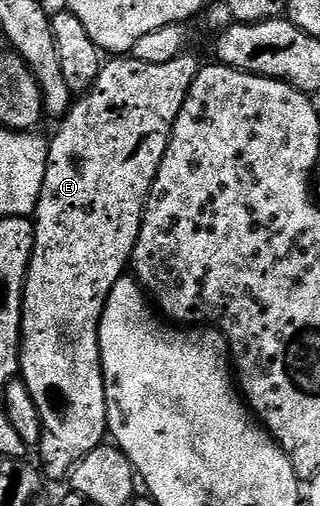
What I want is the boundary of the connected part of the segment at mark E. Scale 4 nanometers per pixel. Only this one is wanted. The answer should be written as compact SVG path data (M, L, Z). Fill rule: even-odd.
M185 51L179 57L170 59L170 63L142 63L131 55L120 55L115 59L105 60L101 64L100 74L92 88L68 110L68 113L59 122L60 130L48 141L46 175L34 214L36 242L32 258L28 264L28 277L24 281L24 317L20 320L20 373L23 380L30 383L32 398L38 407L38 415L42 419L44 433L40 436L38 446L41 461L39 464L47 476L49 473L52 477L67 478L85 453L94 451L99 445L105 444L108 433L109 403L104 390L104 369L100 365L100 320L102 319L102 311L106 307L106 299L110 295L110 291L114 291L114 283L118 283L118 279L125 276L126 270L129 268L132 253L138 243L140 228L144 222L144 210L148 207L148 196L152 190L154 179L158 175L158 167L166 155L166 147L172 138L172 128L178 119L178 111L182 111L182 103L186 99L194 79L200 74L202 61L196 57L191 57L190 54L191 52Z

